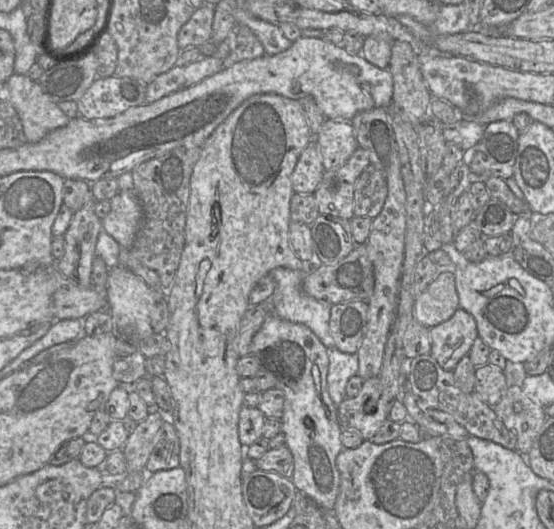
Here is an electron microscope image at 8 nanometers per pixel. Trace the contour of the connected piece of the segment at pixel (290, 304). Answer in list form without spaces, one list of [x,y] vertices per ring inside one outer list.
[[[277,267],[269,275],[275,281],[275,289],[272,296],[266,301],[270,301],[273,304],[273,313],[281,319],[304,324],[312,330],[328,350],[335,348],[334,340],[329,330],[330,309],[332,305],[325,301],[317,300],[303,291],[302,284],[306,274],[299,270]]]

